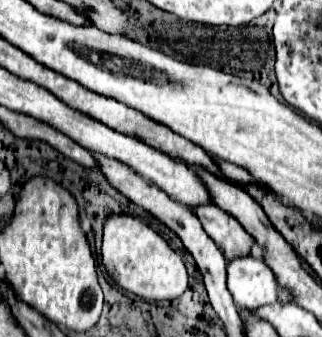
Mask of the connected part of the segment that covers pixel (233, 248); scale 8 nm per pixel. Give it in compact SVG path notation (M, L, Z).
M202 204L190 210L192 214L196 214L206 234L216 242L216 246L228 260L250 254L254 238L240 226L234 216L228 216L214 204Z

